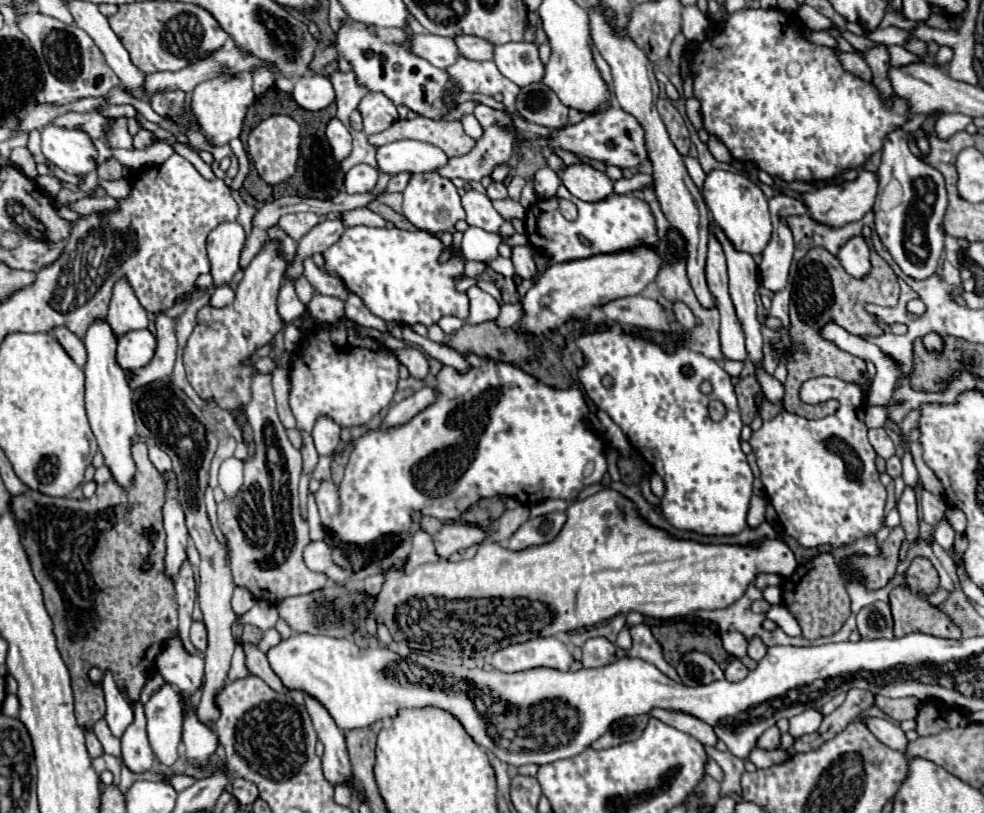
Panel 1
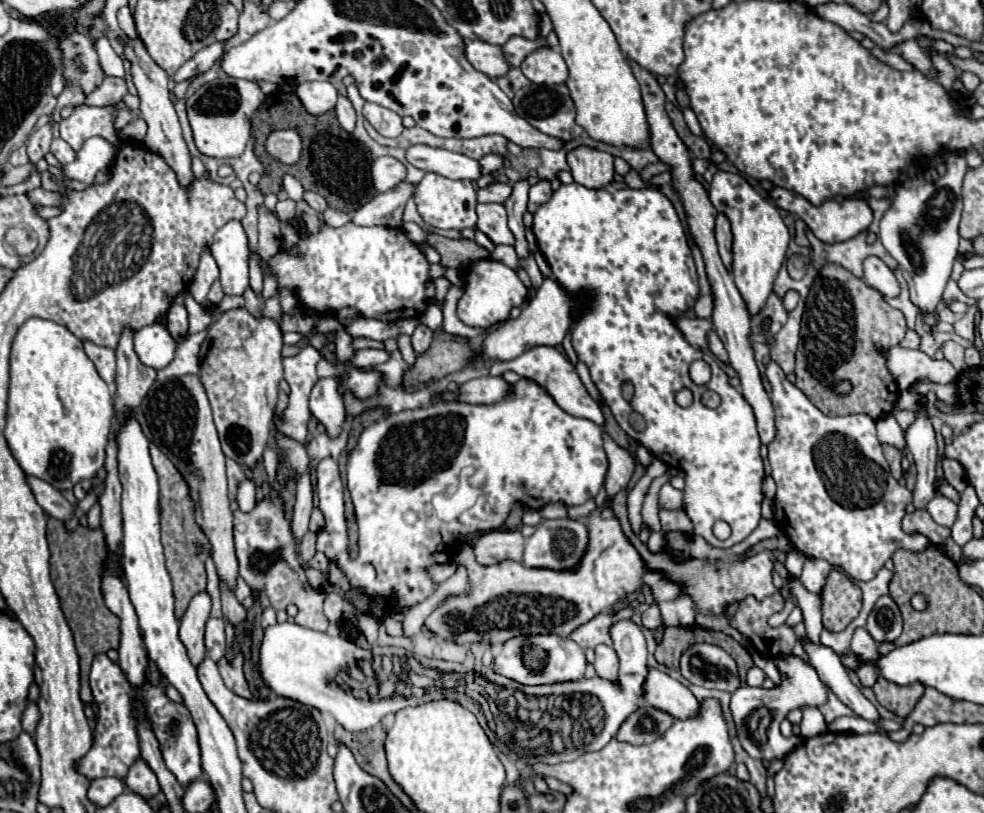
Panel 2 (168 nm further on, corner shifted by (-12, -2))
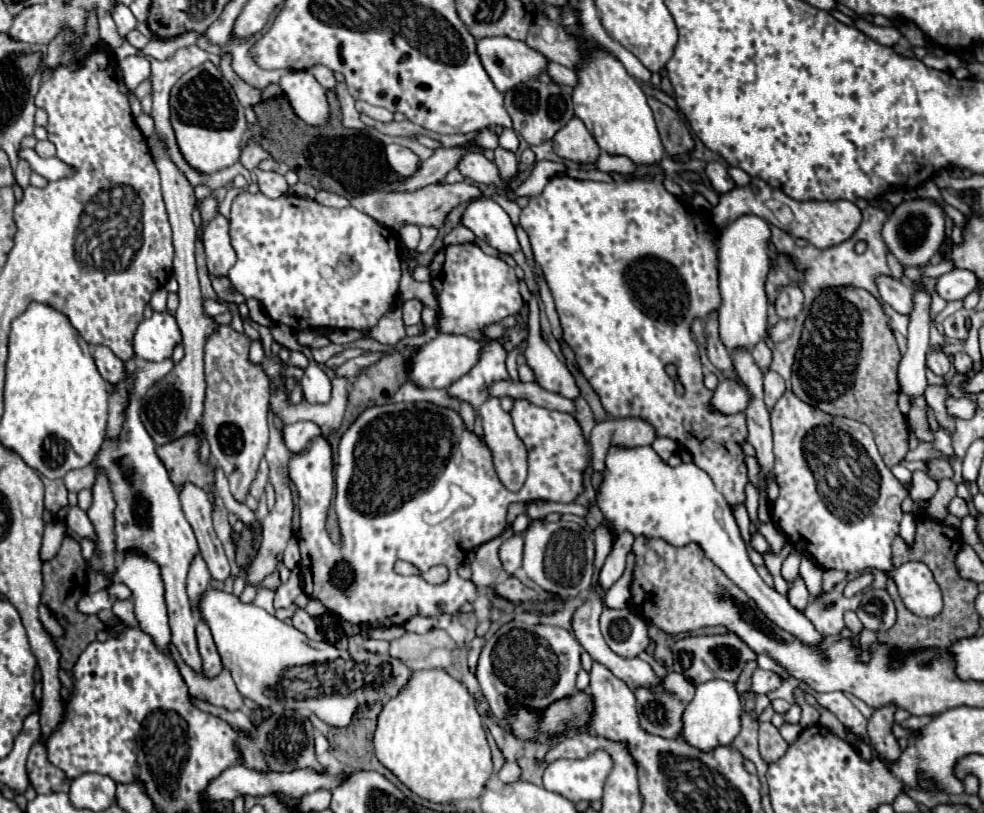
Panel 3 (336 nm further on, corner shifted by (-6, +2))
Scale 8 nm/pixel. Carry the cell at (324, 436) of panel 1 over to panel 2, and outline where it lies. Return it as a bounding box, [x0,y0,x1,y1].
[310,378,346,436]

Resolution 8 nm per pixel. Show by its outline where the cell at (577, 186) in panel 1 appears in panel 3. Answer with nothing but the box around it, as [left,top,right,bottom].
[552,118,600,164]

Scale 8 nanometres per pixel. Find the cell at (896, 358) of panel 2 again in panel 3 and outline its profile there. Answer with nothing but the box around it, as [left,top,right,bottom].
[926,352,952,376]

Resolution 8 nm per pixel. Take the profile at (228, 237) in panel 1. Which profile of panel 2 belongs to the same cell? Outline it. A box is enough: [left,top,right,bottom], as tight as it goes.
[210,220,248,296]

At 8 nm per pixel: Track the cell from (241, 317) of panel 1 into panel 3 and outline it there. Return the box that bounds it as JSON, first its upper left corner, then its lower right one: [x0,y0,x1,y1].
[204,324,270,500]

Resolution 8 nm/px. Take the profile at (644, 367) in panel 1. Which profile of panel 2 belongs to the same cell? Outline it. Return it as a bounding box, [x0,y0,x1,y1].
[532,184,764,548]

